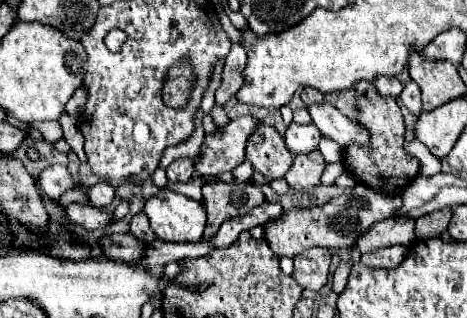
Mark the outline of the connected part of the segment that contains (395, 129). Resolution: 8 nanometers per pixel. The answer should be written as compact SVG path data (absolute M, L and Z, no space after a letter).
M359 81L355 87L339 93L319 93L317 89L305 87L301 93L303 103L309 107L313 103L331 103L343 115L361 121L361 125L371 133L369 147L349 145L344 149L344 161L347 171L353 173L361 183L369 185L371 189L379 189L379 193L401 195L409 181L419 173L419 161L411 157L403 149L403 135L405 135L405 119L403 113L393 97L379 95L371 81Z

